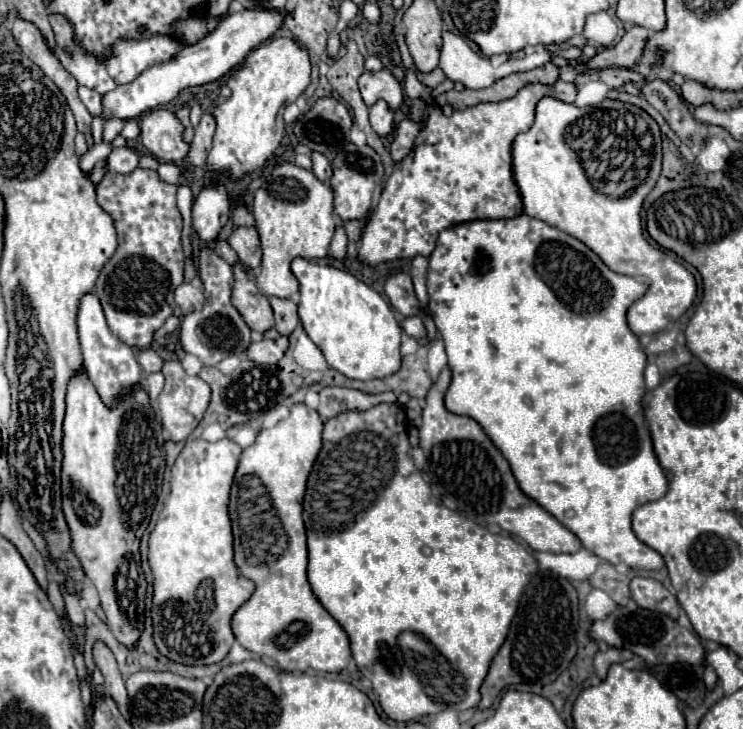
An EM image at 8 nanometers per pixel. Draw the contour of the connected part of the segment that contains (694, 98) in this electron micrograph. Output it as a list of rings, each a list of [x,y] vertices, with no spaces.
[[[692,79],[682,83],[682,97],[694,107],[704,103],[714,103],[718,109],[726,109],[726,91],[720,93],[720,89],[710,89],[704,83]]]

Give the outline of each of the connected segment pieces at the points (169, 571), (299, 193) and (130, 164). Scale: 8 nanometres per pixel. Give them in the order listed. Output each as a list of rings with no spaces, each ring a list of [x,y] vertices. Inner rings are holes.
[[[204,439],[188,441],[172,467],[170,499],[166,501],[160,519],[150,535],[148,561],[154,573],[154,641],[162,655],[184,665],[212,665],[220,663],[228,655],[234,643],[230,627],[232,615],[242,603],[252,597],[256,589],[254,583],[240,575],[234,565],[234,539],[228,517],[228,497],[240,453],[242,447],[232,439],[220,439],[216,443]]]
[[[292,163],[276,167],[264,183],[270,193],[254,193],[254,217],[262,243],[262,265],[258,273],[258,289],[266,297],[290,299],[298,293],[298,279],[290,271],[294,257],[322,259],[328,255],[328,247],[336,229],[334,217],[334,193],[308,169],[300,169]]]
[[[116,147],[116,151],[108,157],[108,171],[128,175],[138,167],[138,155],[130,147]]]

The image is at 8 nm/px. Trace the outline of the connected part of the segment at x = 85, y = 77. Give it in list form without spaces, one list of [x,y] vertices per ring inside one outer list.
[[[48,15],[48,19],[54,31],[52,55],[62,63],[62,67],[78,81],[78,85],[84,85],[98,93],[112,91],[116,83],[106,73],[102,59],[88,55],[80,45],[76,45],[70,21],[64,15]]]

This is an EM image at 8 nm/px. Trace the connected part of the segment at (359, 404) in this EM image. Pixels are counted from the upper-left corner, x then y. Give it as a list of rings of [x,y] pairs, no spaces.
[[[324,387],[320,391],[320,405],[318,413],[326,421],[330,417],[336,417],[344,411],[366,411],[382,401],[382,395],[368,395],[356,389],[344,389],[344,387]]]

